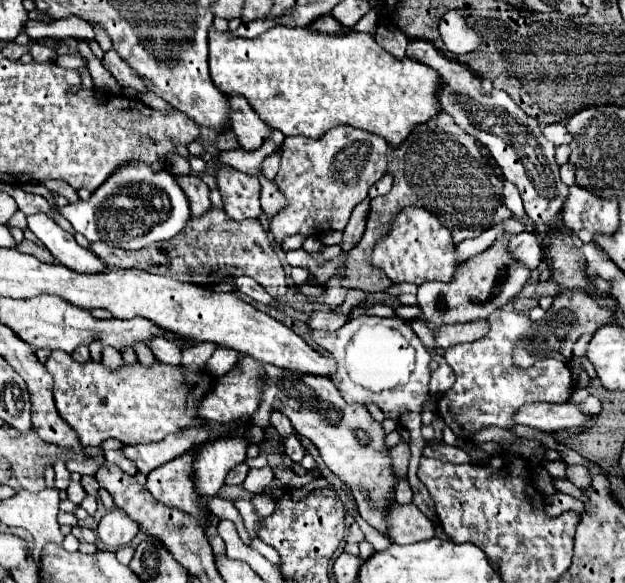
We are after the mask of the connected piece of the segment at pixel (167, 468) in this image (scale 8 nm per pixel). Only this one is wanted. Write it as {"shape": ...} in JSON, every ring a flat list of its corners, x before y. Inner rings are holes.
{"shape":[[193,450,181,458,175,458,155,468,153,472,149,472,145,486,155,496,155,500,197,516,205,528,207,510,199,504,199,494,193,486,191,458,193,458]]}

